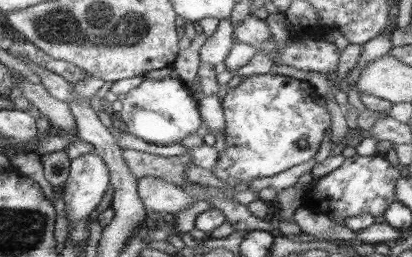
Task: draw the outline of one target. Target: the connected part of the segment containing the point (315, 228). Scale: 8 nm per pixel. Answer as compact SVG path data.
M305 206L300 207L294 217L294 222L307 234L317 239L335 239L339 241L355 240L357 232L343 224L334 222L329 216L317 213Z

